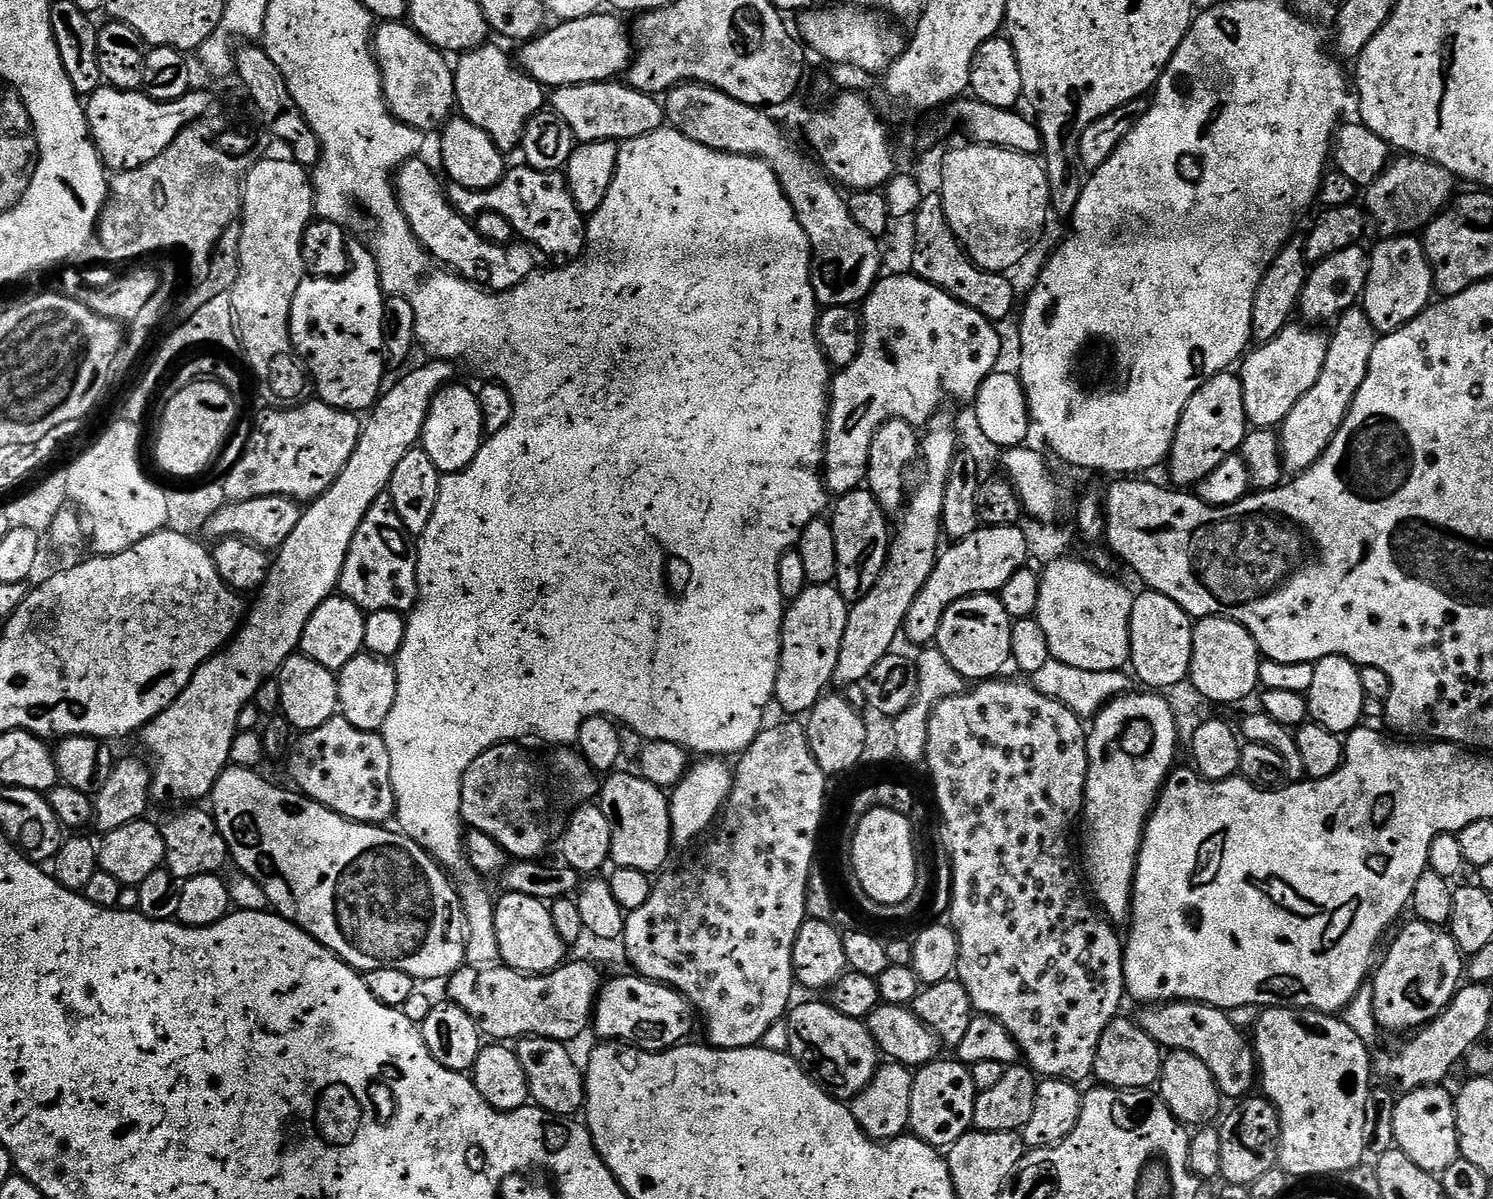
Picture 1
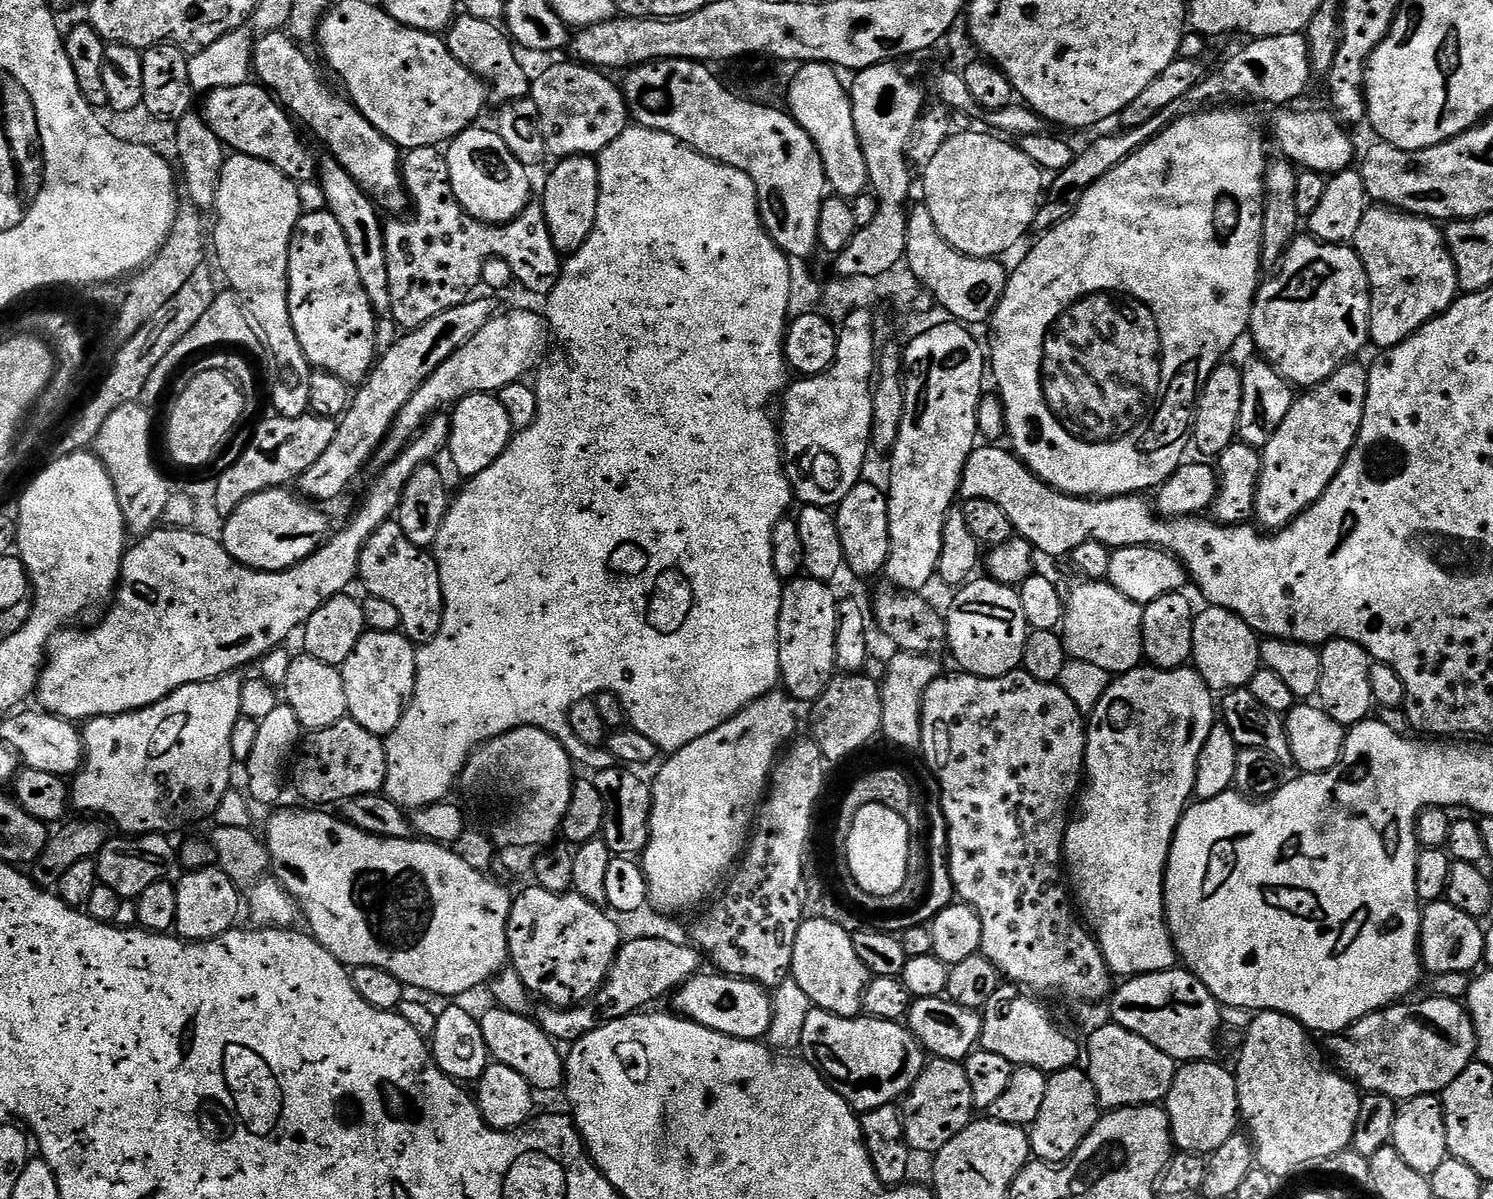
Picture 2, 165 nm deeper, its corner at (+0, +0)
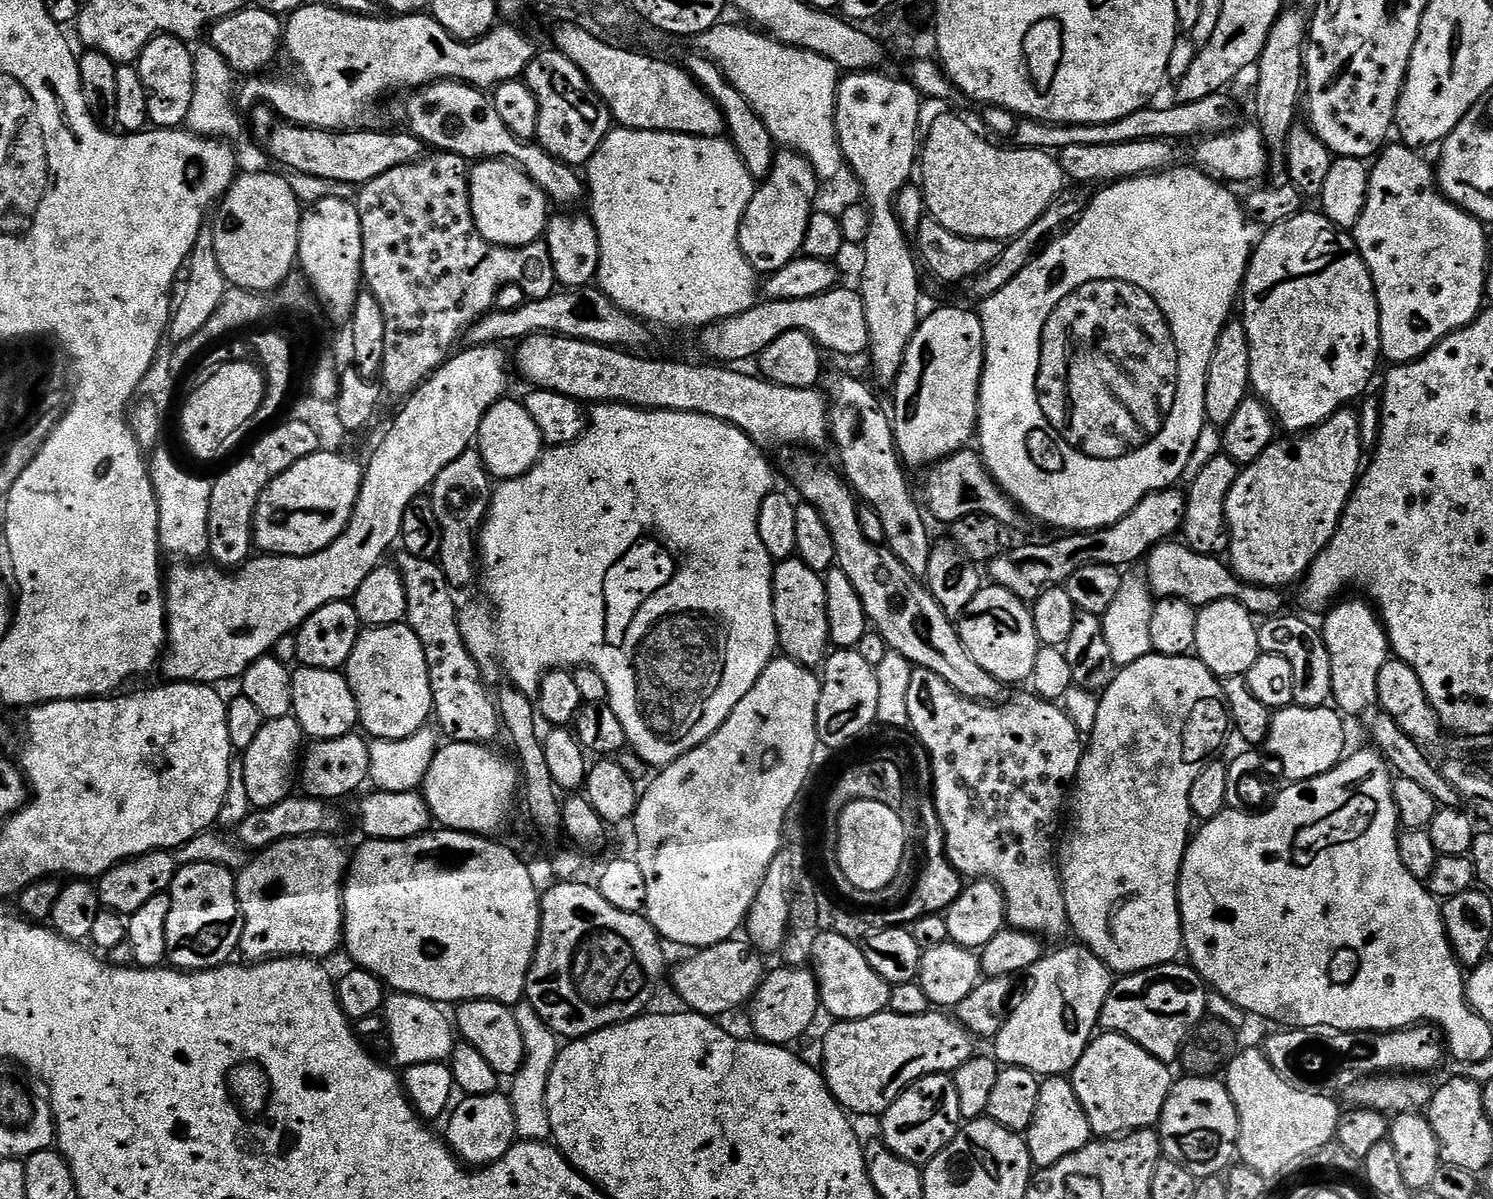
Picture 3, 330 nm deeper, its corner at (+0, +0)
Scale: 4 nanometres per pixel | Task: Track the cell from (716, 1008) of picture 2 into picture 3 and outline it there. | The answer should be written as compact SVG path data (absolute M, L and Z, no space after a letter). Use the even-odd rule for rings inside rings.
M777 967L765 975L764 983L751 998L752 1028L757 1032L753 1033L765 1044L792 1046L799 1036L807 1034L816 1015L821 1015L820 986L816 983L815 971L807 967Z

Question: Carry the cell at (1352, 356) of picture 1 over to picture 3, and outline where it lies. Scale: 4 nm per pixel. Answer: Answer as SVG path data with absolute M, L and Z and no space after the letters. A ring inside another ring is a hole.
M1345 406L1336 411L1326 422L1322 422L1316 428L1303 434L1293 435L1291 438L1277 439L1265 452L1257 458L1254 463L1247 465L1241 471L1240 477L1234 482L1226 502L1226 516L1228 518L1228 550L1227 559L1230 561L1230 568L1244 582L1245 585L1260 585L1264 588L1283 589L1283 584L1292 584L1301 579L1307 573L1308 567L1316 561L1318 554L1322 554L1324 547L1331 542L1336 533L1336 528L1340 525L1340 519L1344 513L1344 508L1348 505L1348 499L1352 496L1352 491L1356 489L1356 482L1362 475L1362 461L1365 459L1364 451L1366 445L1360 433L1360 413L1351 407Z

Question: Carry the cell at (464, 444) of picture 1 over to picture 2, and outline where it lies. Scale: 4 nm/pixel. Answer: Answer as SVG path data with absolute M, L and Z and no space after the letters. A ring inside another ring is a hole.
M479 392L457 400L450 412L450 434L446 456L452 459L456 472L463 478L482 474L486 466L494 466L512 440L514 429L510 414L506 414L502 402L491 392Z

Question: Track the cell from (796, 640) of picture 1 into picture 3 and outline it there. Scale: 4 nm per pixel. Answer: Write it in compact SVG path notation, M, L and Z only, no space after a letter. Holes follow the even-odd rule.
M799 558L779 561L779 563L775 565L772 574L772 601L774 602L776 638L779 651L783 653L787 659L798 662L804 668L819 669L830 652L824 576L819 572L810 570L810 566L806 566Z

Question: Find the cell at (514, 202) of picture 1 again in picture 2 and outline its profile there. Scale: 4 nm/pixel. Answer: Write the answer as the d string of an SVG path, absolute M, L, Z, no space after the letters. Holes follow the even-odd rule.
M439 147L434 148L410 148L403 153L400 161L400 178L402 181L403 191L407 192L410 201L410 213L412 217L409 220L400 220L404 218L392 218L384 224L384 245L386 246L386 274L390 278L390 316L396 321L397 325L401 329L411 330L422 326L426 322L430 322L430 318L434 318L438 314L442 314L446 310L451 308L457 308L459 304L463 304L468 292L472 287L481 283L481 274L483 270L483 264L492 257L498 259L505 259L510 264L510 268L513 271L515 279L524 283L524 288L528 292L533 292L534 295L540 296L539 298L547 297L549 292L554 290L554 286L558 282L560 277L560 269L562 267L562 253L560 253L554 246L554 242L550 238L550 226L546 226L546 210L543 203L529 202L527 206L522 210L520 216L516 216L508 224L484 224L480 220L475 220L469 212L465 212L459 202L454 198L452 193L452 187L448 181L448 162L445 153L441 151Z

